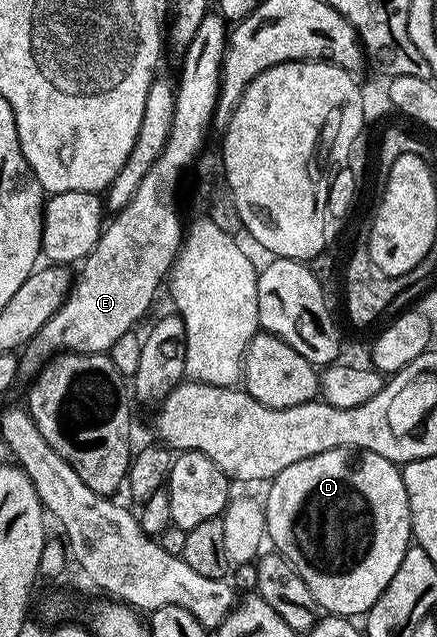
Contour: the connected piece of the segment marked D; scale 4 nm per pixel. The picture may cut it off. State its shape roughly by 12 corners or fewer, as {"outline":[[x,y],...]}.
{"outline":[[366,449],[291,463],[268,540],[318,606],[357,619],[413,535],[400,468]]}

